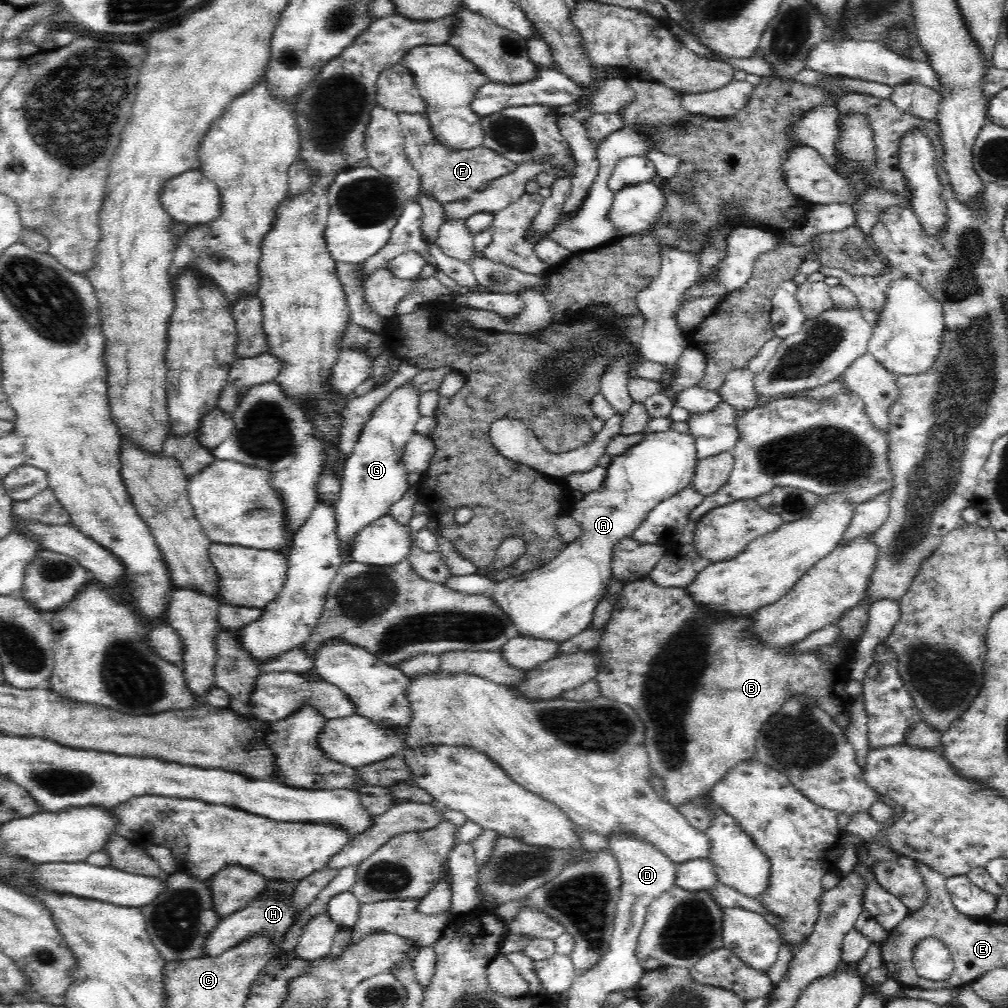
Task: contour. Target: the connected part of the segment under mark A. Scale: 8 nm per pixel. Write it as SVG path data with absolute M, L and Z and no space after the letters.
M676 427L664 432L646 434L644 438L628 449L624 454L613 457L604 475L602 486L588 493L582 503L571 507L571 514L579 522L579 535L567 543L566 548L553 559L544 564L503 581L493 581L479 572L471 575L455 575L446 585L452 589L466 593L493 592L502 609L514 621L520 636L532 640L543 640L547 643L566 644L574 640L582 632L591 628L594 612L604 602L612 588L612 570L614 546L621 540L631 537L636 532L646 516L660 502L672 498L677 492L689 488L694 478L697 463L697 450L694 437L688 432L680 432Z

